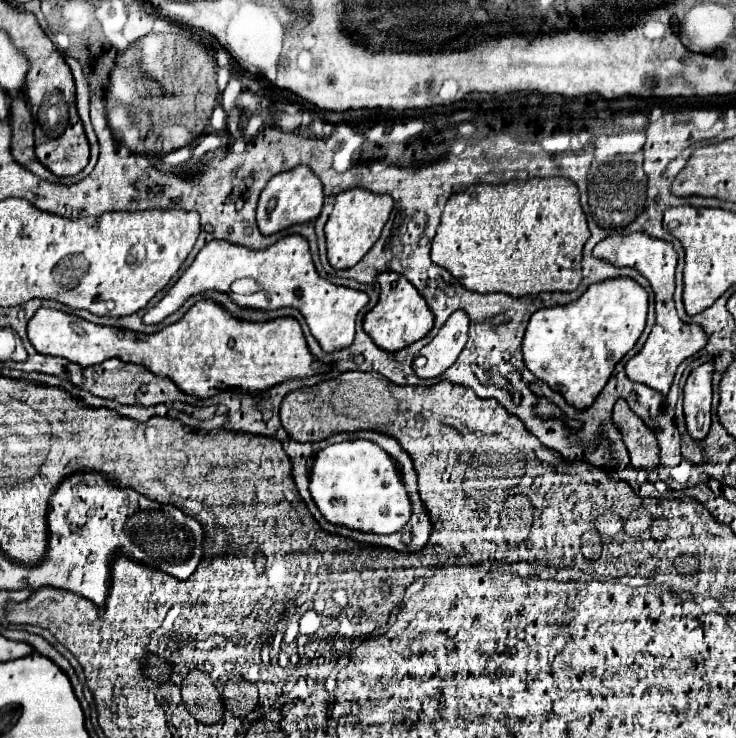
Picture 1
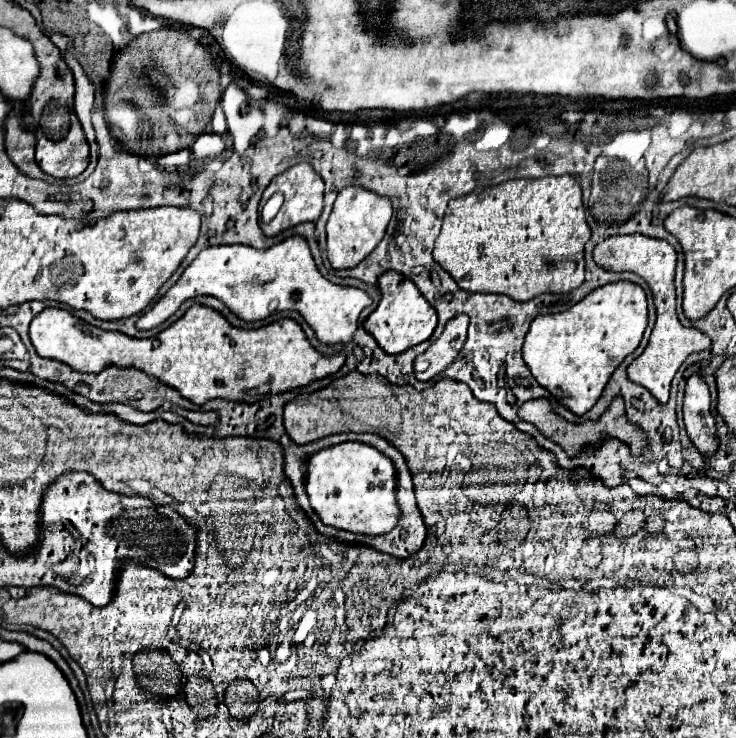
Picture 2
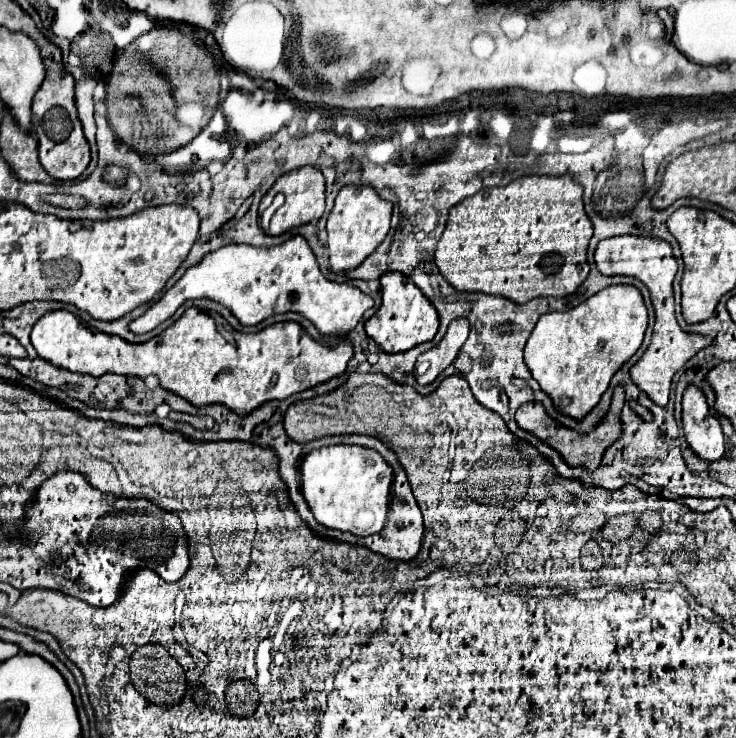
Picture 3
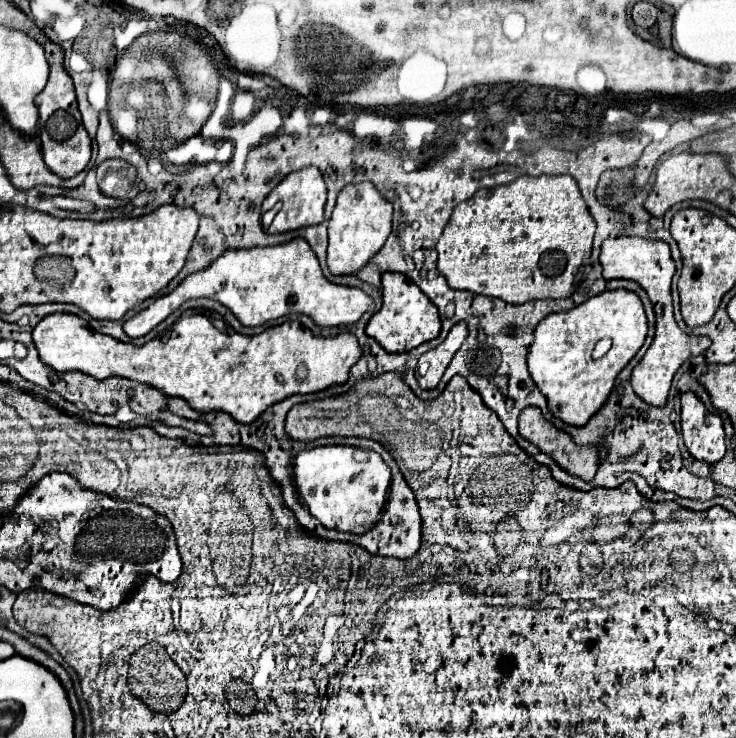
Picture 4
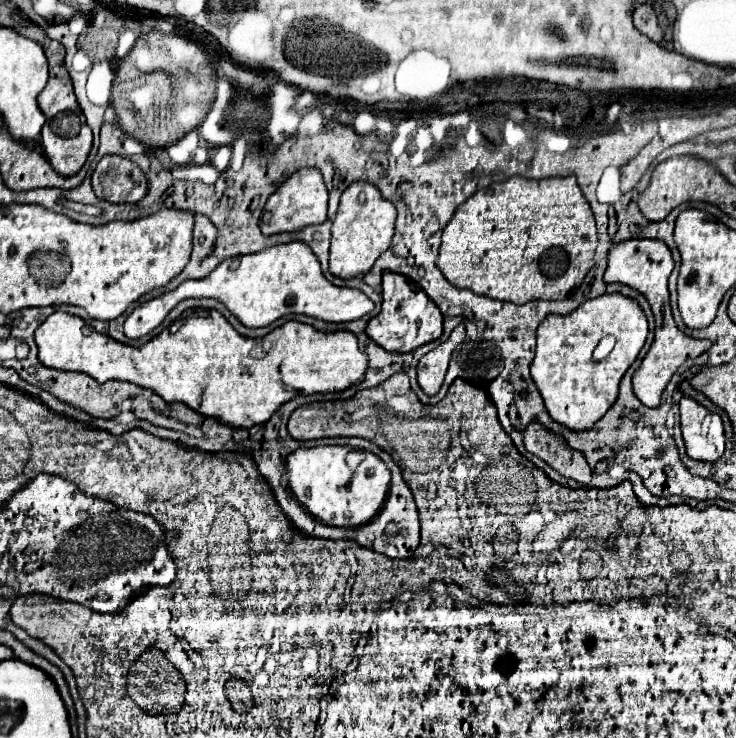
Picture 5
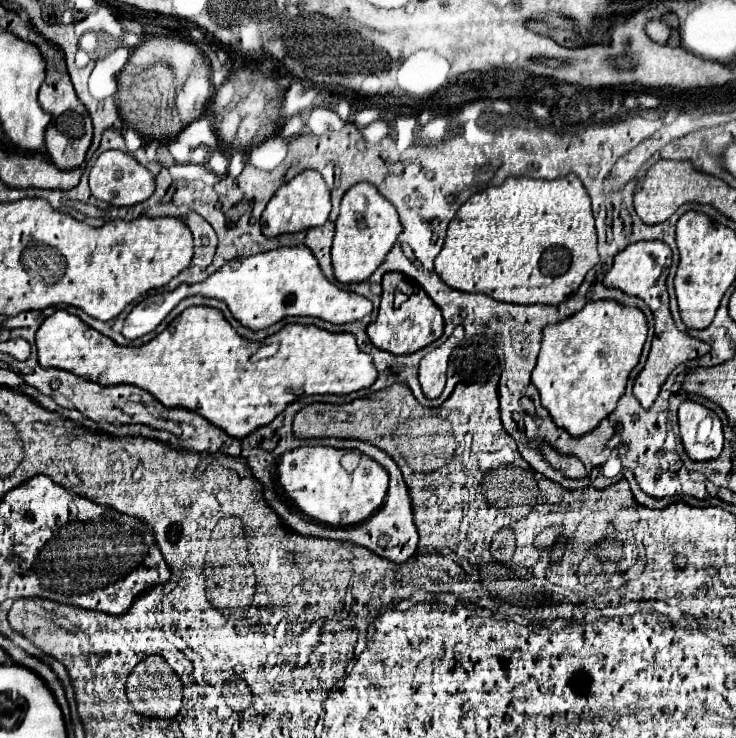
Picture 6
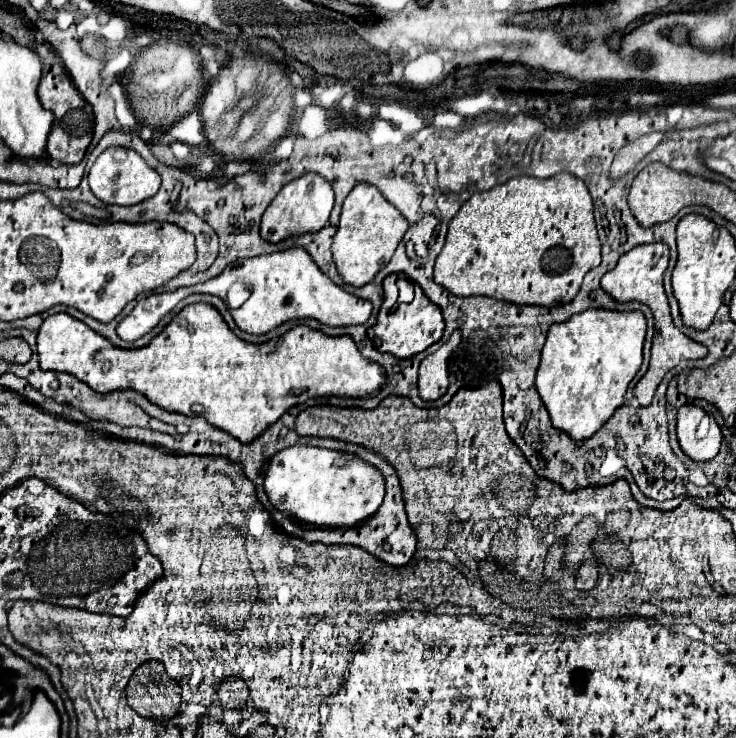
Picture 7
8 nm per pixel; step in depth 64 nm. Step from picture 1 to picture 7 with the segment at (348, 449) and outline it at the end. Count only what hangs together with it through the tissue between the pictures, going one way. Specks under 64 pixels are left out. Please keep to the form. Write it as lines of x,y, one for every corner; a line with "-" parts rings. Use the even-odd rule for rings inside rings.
284,448
270,460
264,474
264,488
270,502
284,514
312,526
348,528
370,518
384,500
384,474
360,458
352,458
348,466
336,466
336,458
340,456
344,454
328,448

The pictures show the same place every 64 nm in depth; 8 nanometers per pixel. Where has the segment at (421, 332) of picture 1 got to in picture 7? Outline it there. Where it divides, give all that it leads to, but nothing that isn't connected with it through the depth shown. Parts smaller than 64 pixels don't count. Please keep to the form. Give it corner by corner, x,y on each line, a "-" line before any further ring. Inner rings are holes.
390,274
384,278
382,286
384,286
384,302
382,308
378,312
378,320
372,328
368,328
368,338
372,340
372,344
380,350
380,352
388,352
394,354
396,358
410,358
414,354
420,354
422,350
426,350
428,346
432,346
434,342
440,340
442,332
444,332
444,320
442,320
442,312
436,304
432,304
424,290
414,284
414,300
410,304
400,304
398,308
394,308
396,304
396,280
398,274

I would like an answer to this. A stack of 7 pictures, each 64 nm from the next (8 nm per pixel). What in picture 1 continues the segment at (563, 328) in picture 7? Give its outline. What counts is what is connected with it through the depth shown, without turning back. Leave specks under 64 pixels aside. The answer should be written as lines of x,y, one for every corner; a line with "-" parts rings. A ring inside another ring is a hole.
618,276
608,278
604,282
596,282
588,286
588,290
578,300
564,306
554,304
548,308
540,308
530,316
522,340
524,364
538,380
546,382
552,390
560,392
568,404
576,408
588,408
608,382
614,366
628,350
632,350
632,346
640,338
646,326
646,312
648,312
648,294
636,280

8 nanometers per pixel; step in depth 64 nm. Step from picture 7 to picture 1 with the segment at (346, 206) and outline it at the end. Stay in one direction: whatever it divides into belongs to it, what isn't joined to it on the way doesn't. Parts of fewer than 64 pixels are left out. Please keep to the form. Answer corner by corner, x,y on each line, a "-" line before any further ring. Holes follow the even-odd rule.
352,188
344,190
334,200
334,210
326,222
326,244
328,244
328,262
332,268
352,268
362,260
362,256
372,248
372,244
378,240
390,212
392,212
394,200
392,196
380,196
374,192
368,192
364,188

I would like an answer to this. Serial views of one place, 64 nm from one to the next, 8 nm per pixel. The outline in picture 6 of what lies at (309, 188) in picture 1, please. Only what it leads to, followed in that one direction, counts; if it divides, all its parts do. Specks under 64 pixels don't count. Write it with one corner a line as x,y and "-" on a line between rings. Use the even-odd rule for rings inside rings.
304,170
290,182
280,186
280,190
270,198
266,210
262,212
262,234
274,238
286,232
302,232
314,226
322,226
328,220
330,208
330,190
326,188
320,172

